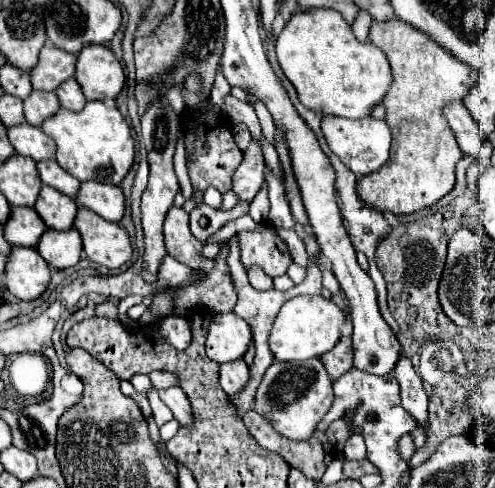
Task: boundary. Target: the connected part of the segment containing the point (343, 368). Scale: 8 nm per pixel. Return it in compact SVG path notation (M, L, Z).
M342 338L330 352L322 354L322 362L324 362L332 380L336 380L338 376L344 376L352 368L350 338Z

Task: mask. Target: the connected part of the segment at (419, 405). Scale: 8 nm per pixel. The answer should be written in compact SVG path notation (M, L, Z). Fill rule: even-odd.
M402 352L396 368L394 368L394 376L400 384L400 392L402 392L402 404L404 408L418 420L418 422L426 422L428 420L428 396L422 388L422 380L414 370L412 360Z

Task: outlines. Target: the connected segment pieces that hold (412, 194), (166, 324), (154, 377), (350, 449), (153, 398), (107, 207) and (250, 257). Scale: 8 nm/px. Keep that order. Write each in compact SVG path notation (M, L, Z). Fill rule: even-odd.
M372 20L368 38L386 52L392 66L394 82L384 98L386 122L392 130L392 154L386 166L358 182L358 196L378 210L410 214L432 206L454 186L454 168L462 150L442 108L462 100L478 82L478 72L404 20Z
M166 316L160 324L158 324L160 336L172 344L176 350L184 350L190 344L190 326L186 324L186 318L180 316Z
M167 371L152 372L148 376L156 388L164 388L164 386L176 386L176 384L178 384L176 376L172 376L172 374Z
M354 432L346 446L344 446L344 456L346 460L364 460L366 458L366 446L364 446L364 440L362 436L358 436L358 432Z
M150 388L146 396L148 396L148 400L150 400L152 414L154 414L154 420L156 420L156 424L158 424L158 426L162 426L162 424L166 424L168 420L172 420L172 418L174 418L174 416L172 416L172 412L166 408L166 404L162 404L162 400L158 398L158 390L156 390L156 388Z
M82 182L76 202L94 210L108 222L120 222L126 210L126 198L122 188L100 182Z
M262 228L258 232L240 232L240 252L244 266L260 266L268 276L286 274L286 268L292 264L286 244L270 232L270 228Z

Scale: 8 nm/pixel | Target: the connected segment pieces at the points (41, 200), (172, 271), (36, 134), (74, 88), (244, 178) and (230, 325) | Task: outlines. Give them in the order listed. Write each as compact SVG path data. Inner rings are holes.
M42 186L34 208L40 214L40 218L46 222L46 226L54 230L70 230L74 224L74 216L78 212L74 198L50 186Z
M166 256L166 260L162 262L162 268L160 268L160 274L158 274L158 286L176 288L176 286L182 286L184 282L188 282L190 276L192 276L190 266L180 264L172 256Z
M26 122L20 126L12 126L8 130L8 138L18 154L28 156L36 162L56 156L56 142L50 136L46 136L38 126L30 126Z
M74 78L66 80L66 84L60 84L58 90L56 90L56 94L58 94L58 98L60 98L62 108L66 108L66 110L78 112L78 110L82 110L82 108L86 106L86 102L88 102L86 96L84 96L84 92L82 92L82 88L78 86L78 82L76 82Z
M252 140L244 150L244 160L234 174L234 192L240 200L252 200L264 182L264 156L260 146Z
M230 314L214 316L214 324L210 324L206 354L218 364L234 362L244 358L248 346L252 344L252 330L246 320Z

